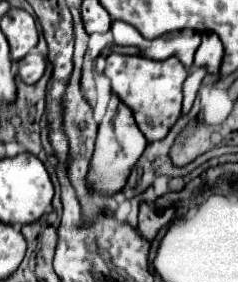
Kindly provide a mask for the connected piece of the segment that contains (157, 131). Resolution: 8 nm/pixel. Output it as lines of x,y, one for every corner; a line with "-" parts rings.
111,53
105,59
103,75
109,77
111,81
111,93
117,95
121,103
125,103
133,111
133,117
141,133
149,139
149,143
161,141
175,125
181,113
183,81
187,77
187,71
183,69
181,61
177,57
169,57
165,61
153,61
147,57

